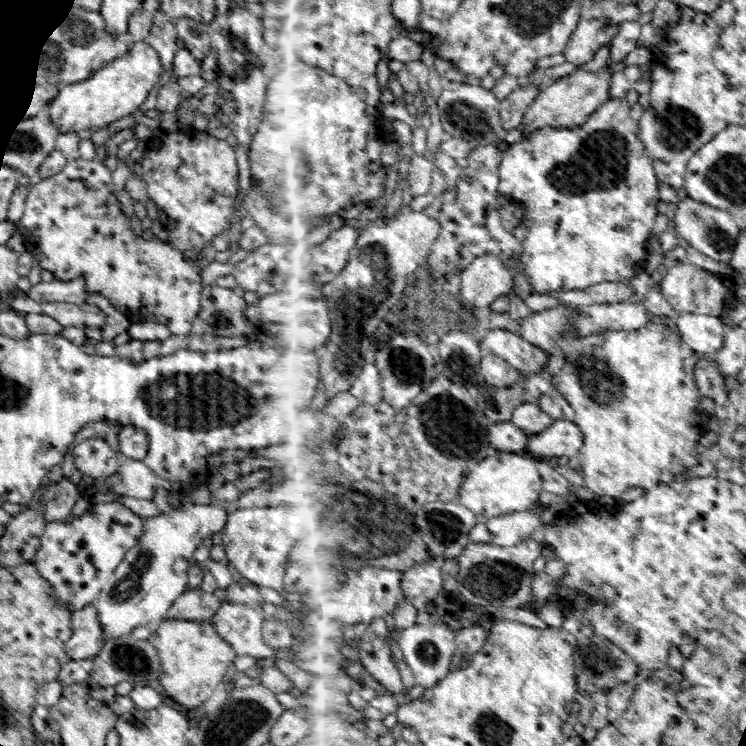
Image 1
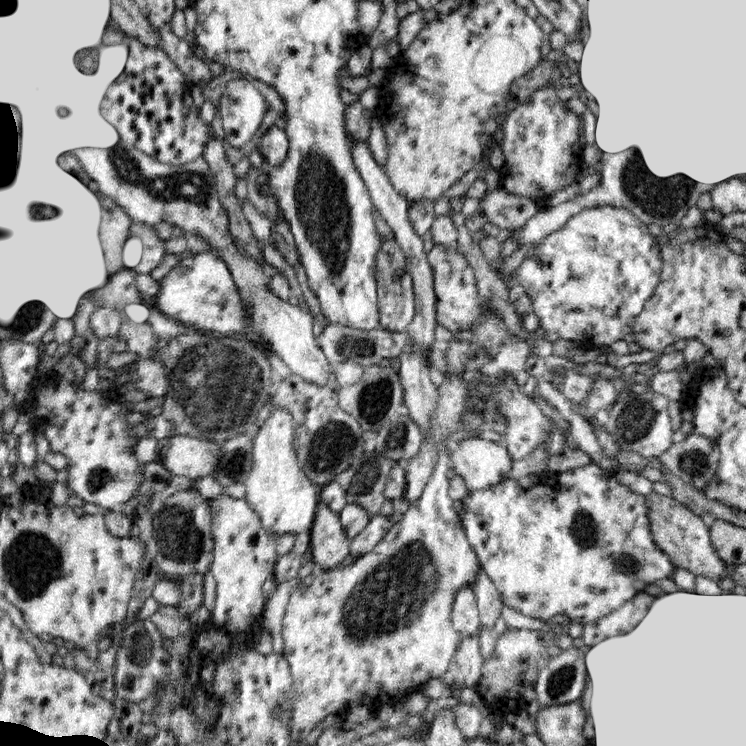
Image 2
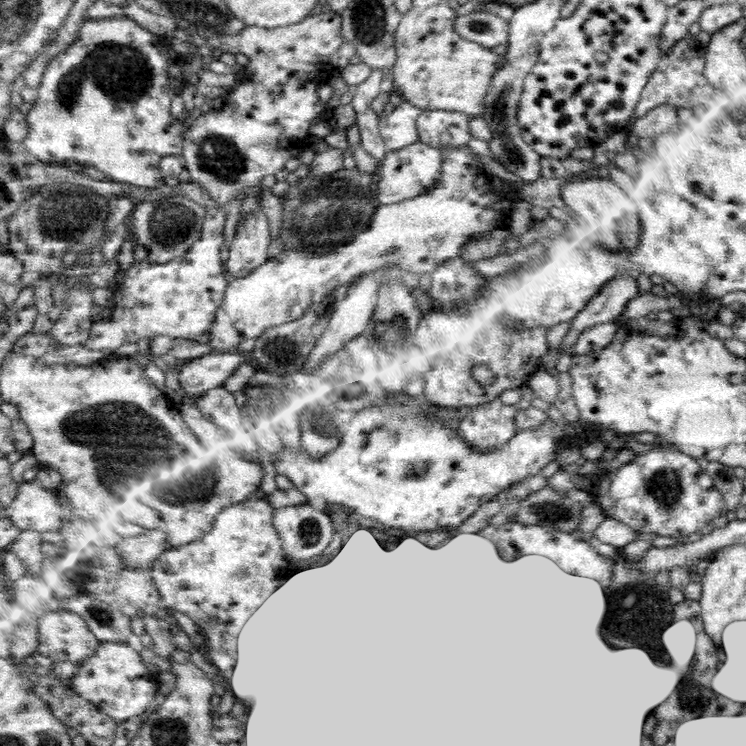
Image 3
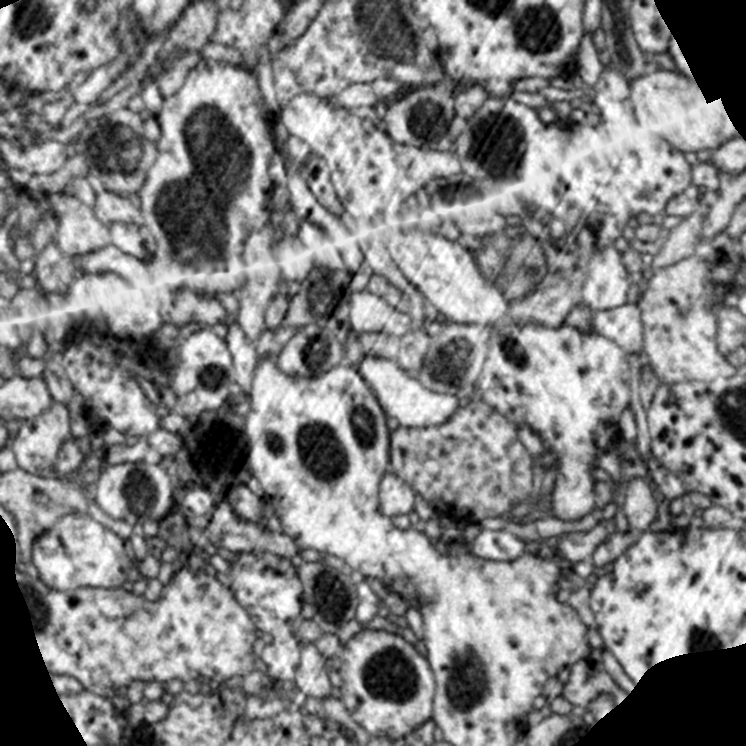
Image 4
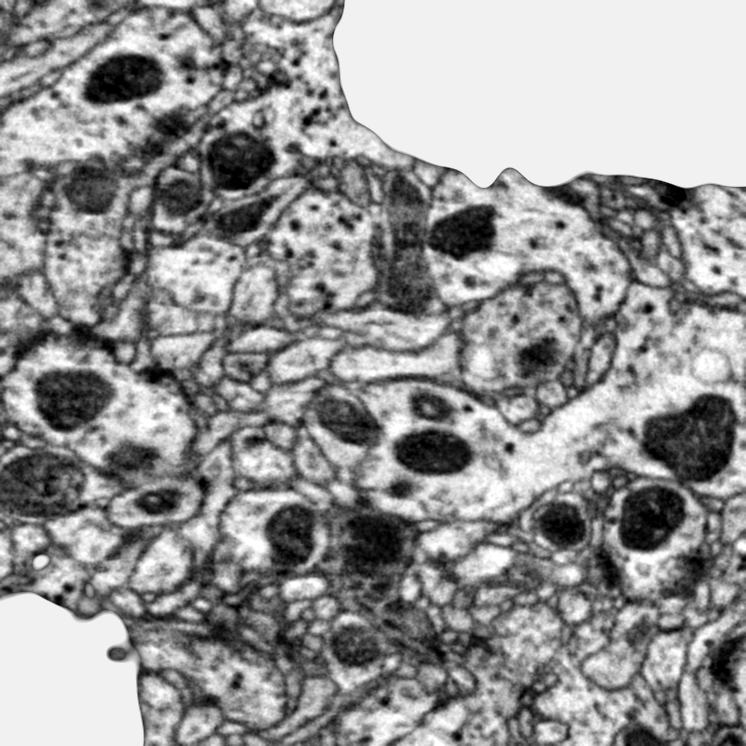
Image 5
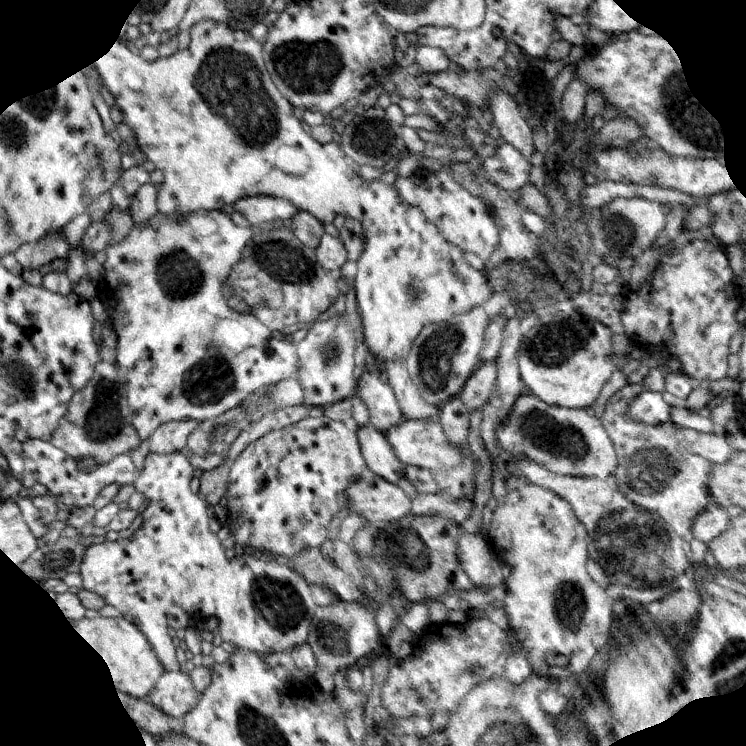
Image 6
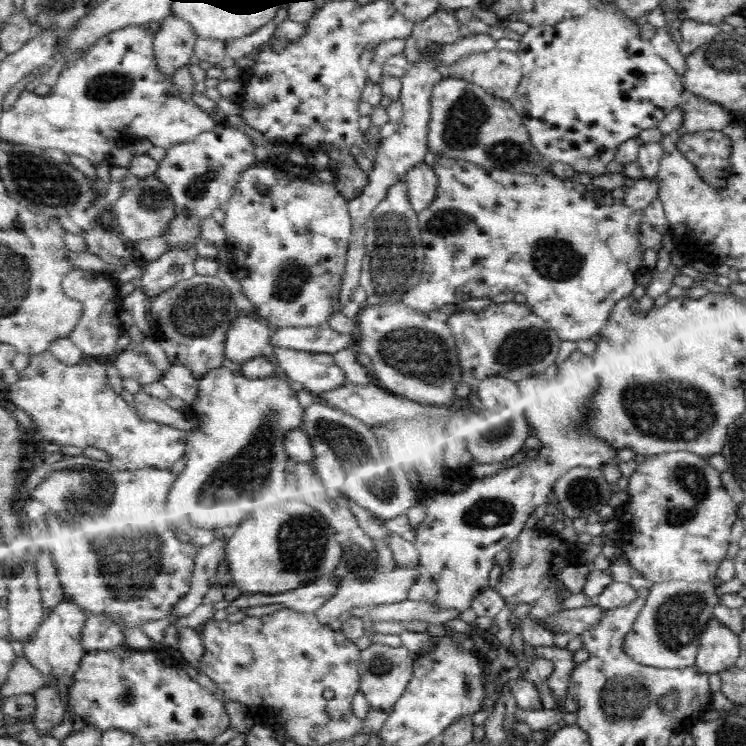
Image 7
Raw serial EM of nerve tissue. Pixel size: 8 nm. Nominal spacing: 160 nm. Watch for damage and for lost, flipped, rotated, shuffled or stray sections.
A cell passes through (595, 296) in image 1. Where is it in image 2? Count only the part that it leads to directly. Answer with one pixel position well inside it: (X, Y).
(490, 604)

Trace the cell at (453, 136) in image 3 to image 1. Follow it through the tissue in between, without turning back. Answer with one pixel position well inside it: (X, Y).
(190, 604)

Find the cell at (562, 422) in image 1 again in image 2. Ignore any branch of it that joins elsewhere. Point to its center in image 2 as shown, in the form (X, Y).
(330, 545)

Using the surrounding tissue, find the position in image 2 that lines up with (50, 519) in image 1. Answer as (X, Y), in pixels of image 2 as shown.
(181, 72)

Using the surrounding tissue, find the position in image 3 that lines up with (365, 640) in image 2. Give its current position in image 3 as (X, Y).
(95, 434)

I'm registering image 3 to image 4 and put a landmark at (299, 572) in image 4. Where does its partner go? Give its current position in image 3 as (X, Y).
(520, 530)

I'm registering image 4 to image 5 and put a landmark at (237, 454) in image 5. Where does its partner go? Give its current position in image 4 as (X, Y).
(241, 302)

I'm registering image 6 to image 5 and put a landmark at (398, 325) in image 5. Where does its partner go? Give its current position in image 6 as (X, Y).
(324, 381)

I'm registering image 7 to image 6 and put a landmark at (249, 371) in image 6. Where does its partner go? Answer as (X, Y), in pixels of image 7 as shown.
(430, 267)

